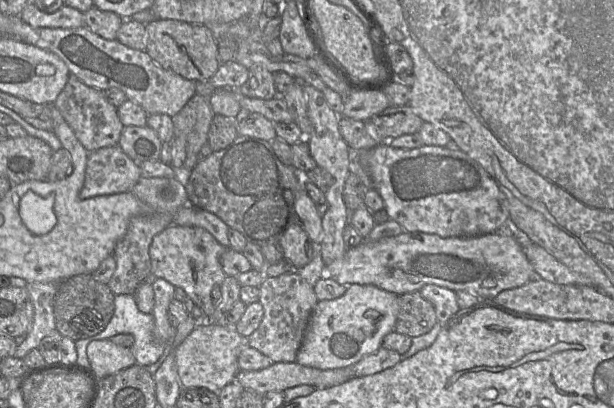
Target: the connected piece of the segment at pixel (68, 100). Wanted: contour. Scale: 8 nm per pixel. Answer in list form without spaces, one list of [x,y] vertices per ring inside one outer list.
[[[70,74],[54,105],[88,152],[118,145],[124,125],[118,117],[117,107],[106,98],[103,91],[87,86]]]

